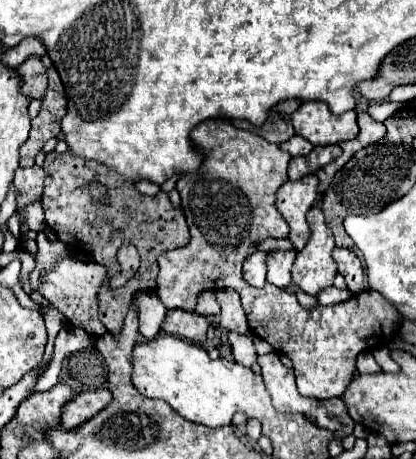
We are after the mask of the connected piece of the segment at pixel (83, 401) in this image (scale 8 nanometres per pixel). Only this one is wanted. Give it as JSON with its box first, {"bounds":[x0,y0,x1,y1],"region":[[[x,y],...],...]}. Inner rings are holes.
{"bounds":[61,390,111,430],"region":[[[93,390],[93,392],[81,392],[63,408],[63,422],[61,426],[65,430],[75,430],[77,426],[91,420],[99,410],[111,404],[111,392],[109,390]]]}

